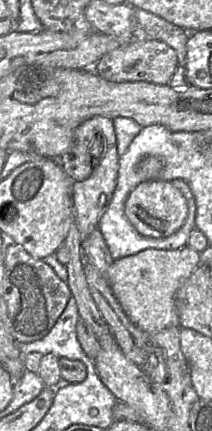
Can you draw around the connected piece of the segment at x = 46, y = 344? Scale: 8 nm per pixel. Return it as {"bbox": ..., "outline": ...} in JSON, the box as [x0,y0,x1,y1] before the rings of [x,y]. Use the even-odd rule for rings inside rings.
{"bbox":[20,296,93,366],"outline":[[[71,296],[63,313],[42,339],[30,343],[20,344],[23,355],[32,352],[41,354],[53,353],[58,357],[82,361],[86,366],[93,364],[83,351],[77,338],[77,323],[80,319],[76,299]]]}

